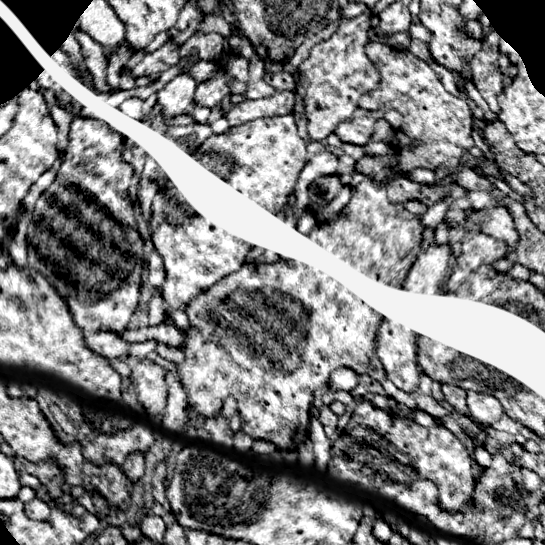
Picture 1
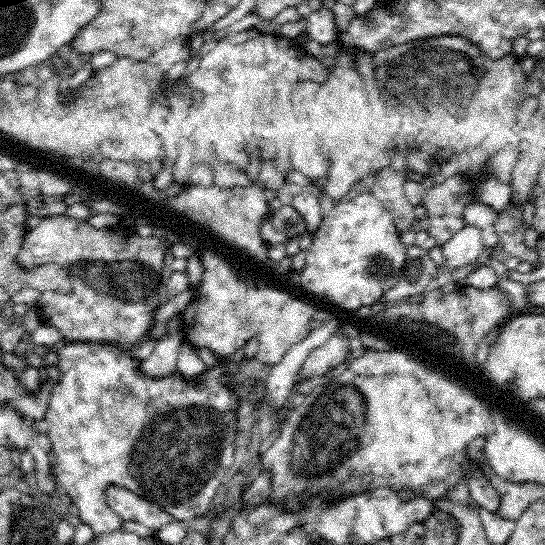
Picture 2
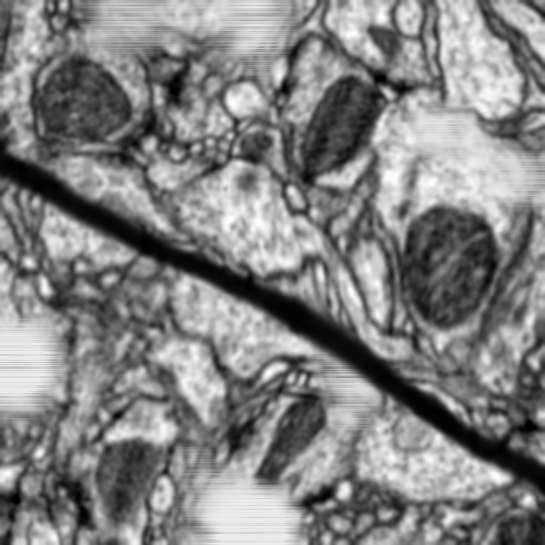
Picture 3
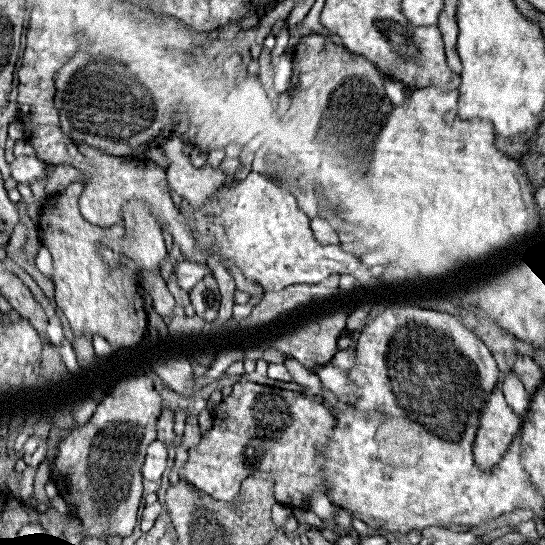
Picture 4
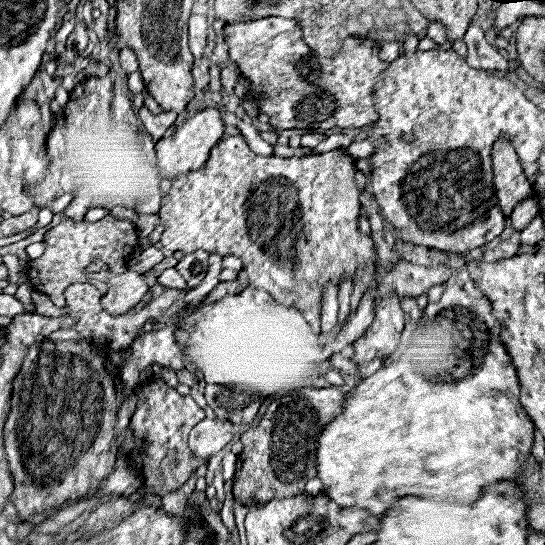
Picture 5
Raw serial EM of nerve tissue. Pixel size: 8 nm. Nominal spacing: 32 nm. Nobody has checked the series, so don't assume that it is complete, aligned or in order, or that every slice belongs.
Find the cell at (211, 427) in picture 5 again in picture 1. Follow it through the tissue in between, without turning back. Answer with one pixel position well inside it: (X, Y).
(177, 94)

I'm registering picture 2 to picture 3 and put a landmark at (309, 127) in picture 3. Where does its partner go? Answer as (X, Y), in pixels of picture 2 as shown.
(418, 320)

